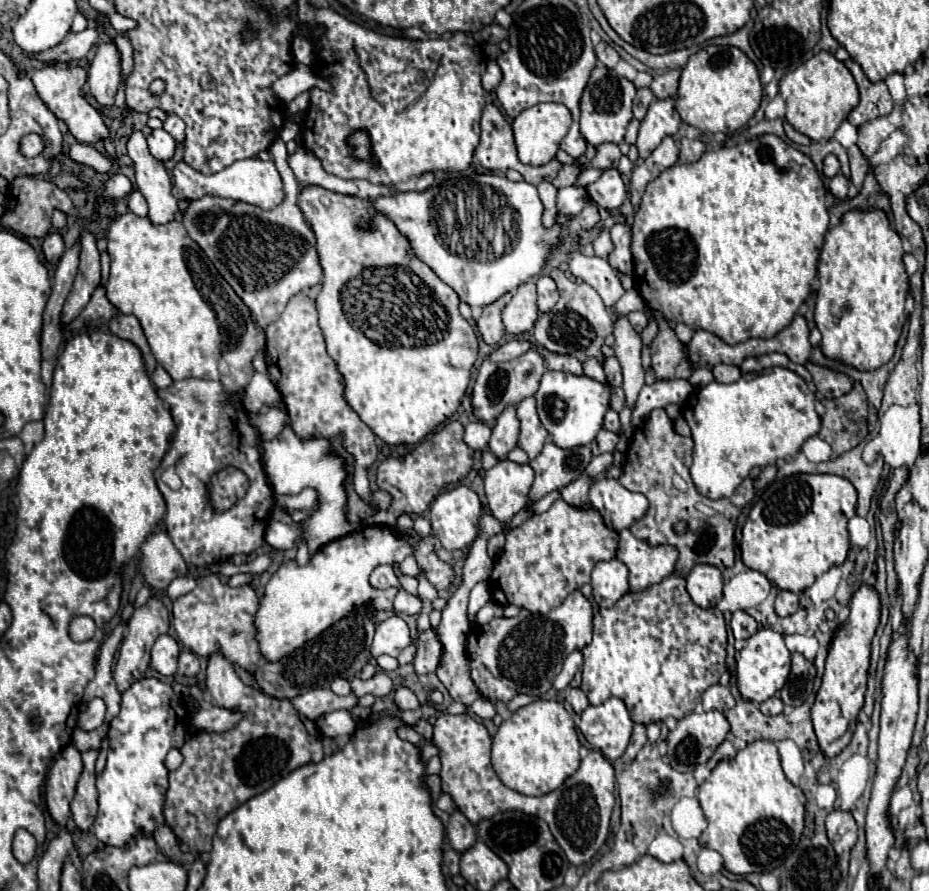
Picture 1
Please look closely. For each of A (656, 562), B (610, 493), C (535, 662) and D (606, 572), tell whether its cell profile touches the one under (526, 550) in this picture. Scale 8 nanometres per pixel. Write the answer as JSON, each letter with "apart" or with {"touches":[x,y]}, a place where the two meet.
{"A":{"touches":[617,546]},"B":{"touches":[603,518]},"C":{"touches":[550,609]},"D":{"touches":[597,563]}}

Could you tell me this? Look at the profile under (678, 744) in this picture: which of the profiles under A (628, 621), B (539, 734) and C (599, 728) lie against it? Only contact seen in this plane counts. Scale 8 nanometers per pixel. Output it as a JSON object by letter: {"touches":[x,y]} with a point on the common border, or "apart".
{"A":{"touches":[686,715]},"B":"apart","C":"apart"}

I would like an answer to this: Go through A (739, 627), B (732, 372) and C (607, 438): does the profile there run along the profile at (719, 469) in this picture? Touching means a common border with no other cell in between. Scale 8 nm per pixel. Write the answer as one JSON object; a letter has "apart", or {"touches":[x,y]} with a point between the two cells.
{"A":"apart","B":{"touches":[728,382]},"C":"apart"}

